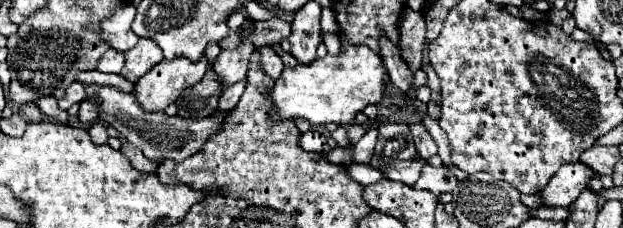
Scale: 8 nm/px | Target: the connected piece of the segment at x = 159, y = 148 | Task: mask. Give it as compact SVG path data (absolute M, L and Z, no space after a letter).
M88 85L86 87L86 99L100 99L100 107L98 107L98 119L104 125L114 127L124 139L128 139L130 143L134 143L146 159L150 161L158 161L162 163L164 159L172 159L172 161L184 161L186 157L198 153L198 149L202 149L202 145L206 143L206 139L214 133L218 133L218 129L222 127L222 121L226 121L228 113L218 113L212 117L206 117L202 121L194 121L194 119L180 119L180 117L168 117L164 111L156 111L156 113L146 113L132 95L122 93L120 89L108 87L108 85Z

